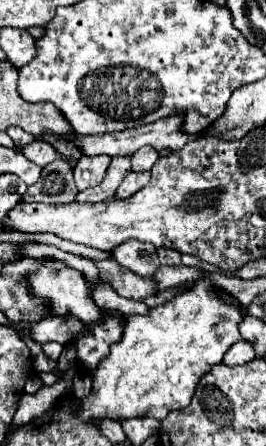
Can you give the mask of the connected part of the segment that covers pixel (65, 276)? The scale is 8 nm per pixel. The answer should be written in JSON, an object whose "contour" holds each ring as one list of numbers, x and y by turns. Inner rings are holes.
{"contour":[[42,266,36,272,36,278,32,278,32,284,32,290,36,290,36,294,48,294,52,298,52,310,56,310,52,316,72,314,88,326,104,322,104,314,86,294,82,272,64,268,58,274,52,274,48,266]]}

